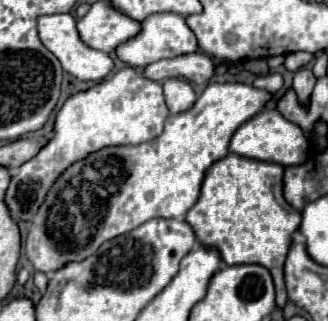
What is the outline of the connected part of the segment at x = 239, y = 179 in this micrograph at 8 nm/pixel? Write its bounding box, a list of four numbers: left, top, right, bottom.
[186,154,302,304]

